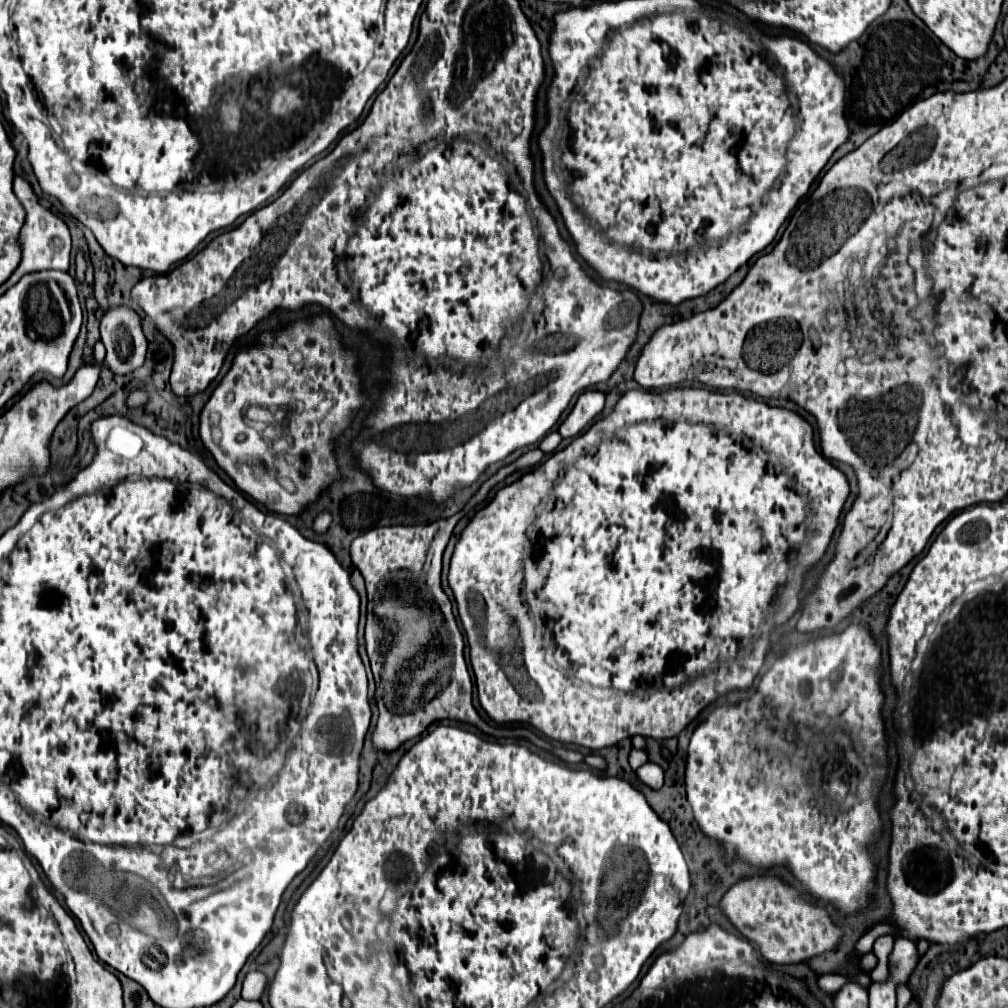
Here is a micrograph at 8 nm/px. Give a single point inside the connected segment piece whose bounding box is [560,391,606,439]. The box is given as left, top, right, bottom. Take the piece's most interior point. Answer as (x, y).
(590, 403)

